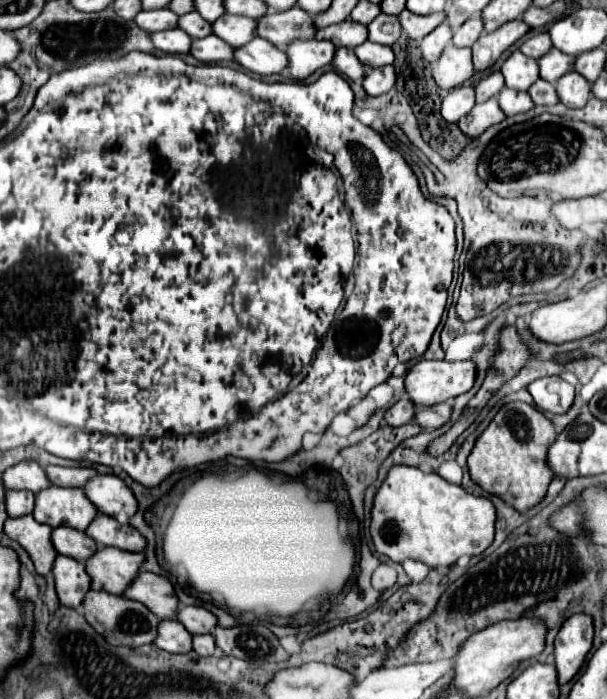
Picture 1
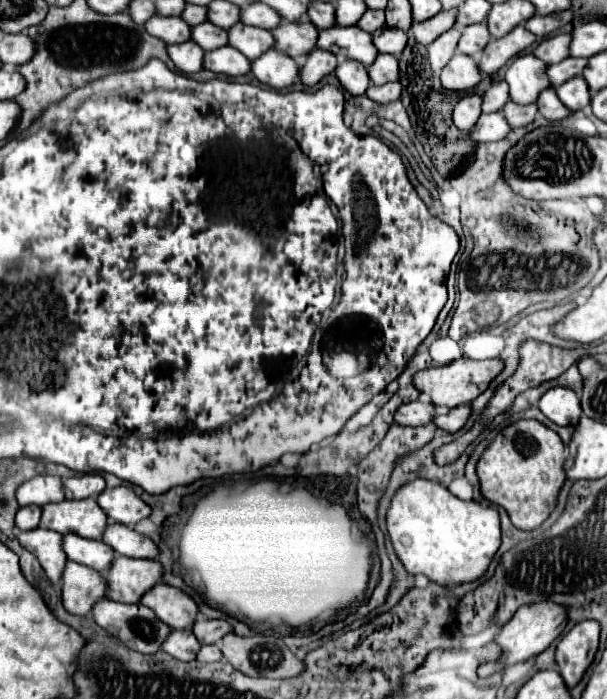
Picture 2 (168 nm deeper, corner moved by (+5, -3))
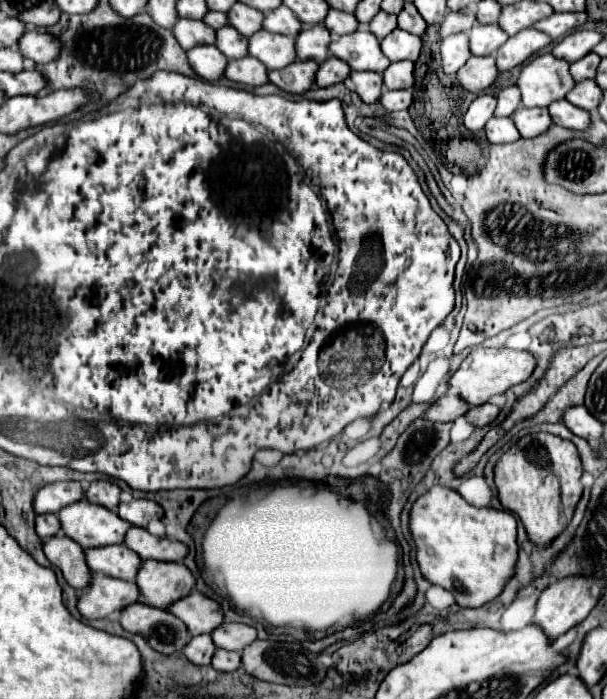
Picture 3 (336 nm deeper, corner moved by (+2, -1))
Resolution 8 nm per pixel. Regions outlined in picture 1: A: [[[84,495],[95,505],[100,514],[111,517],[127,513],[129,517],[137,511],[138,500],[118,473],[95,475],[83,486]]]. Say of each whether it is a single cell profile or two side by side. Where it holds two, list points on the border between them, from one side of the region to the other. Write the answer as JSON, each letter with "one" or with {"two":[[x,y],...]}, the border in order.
{"A":"one"}

